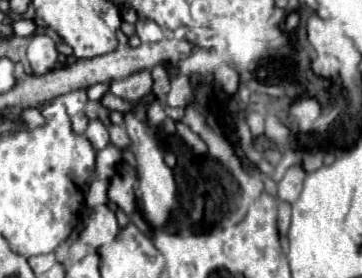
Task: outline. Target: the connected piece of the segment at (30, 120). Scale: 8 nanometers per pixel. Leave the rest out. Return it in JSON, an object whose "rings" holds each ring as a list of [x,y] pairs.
{"rings":[[[25,109],[21,115],[19,115],[19,121],[21,121],[21,125],[25,125],[25,127],[39,127],[39,125],[43,125],[45,123],[45,117],[41,115],[41,111],[39,109]]]}

